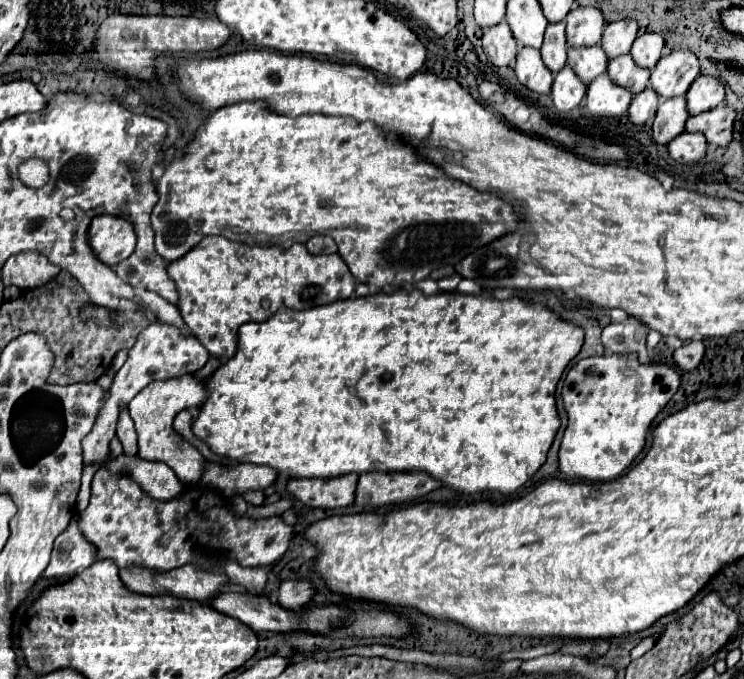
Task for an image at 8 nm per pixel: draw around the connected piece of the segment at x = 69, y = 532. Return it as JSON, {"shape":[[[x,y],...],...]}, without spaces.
{"shape":[[[76,519],[68,525],[68,529],[54,541],[52,559],[50,565],[44,571],[46,579],[58,579],[58,577],[70,577],[80,567],[88,567],[96,561],[96,549],[80,537],[76,529]]]}

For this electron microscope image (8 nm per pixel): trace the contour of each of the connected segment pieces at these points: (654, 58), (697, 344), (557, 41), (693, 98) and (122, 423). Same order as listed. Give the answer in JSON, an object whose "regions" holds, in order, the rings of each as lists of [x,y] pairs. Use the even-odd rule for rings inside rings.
{"regions":[[[[642,33],[636,37],[630,53],[640,67],[652,69],[662,57],[662,49],[664,49],[664,37],[660,33]]],[[[688,341],[680,349],[676,349],[676,353],[674,353],[674,361],[684,371],[696,369],[700,365],[702,357],[704,357],[704,345],[702,345],[702,341]]],[[[552,23],[546,29],[544,43],[542,43],[542,61],[552,71],[558,73],[566,65],[566,23]]],[[[700,75],[696,83],[692,83],[692,91],[686,95],[688,113],[696,115],[708,111],[720,103],[724,103],[724,85],[710,75]]],[[[120,407],[120,417],[118,417],[118,427],[116,427],[116,437],[120,439],[124,447],[124,455],[138,455],[138,441],[136,441],[136,429],[134,421],[128,415],[128,407]]]]}

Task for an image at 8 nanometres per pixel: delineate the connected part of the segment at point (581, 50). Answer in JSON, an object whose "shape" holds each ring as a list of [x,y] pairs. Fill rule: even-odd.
{"shape":[[[570,47],[568,49],[568,65],[576,71],[576,75],[588,85],[594,77],[606,71],[608,57],[602,47]]]}

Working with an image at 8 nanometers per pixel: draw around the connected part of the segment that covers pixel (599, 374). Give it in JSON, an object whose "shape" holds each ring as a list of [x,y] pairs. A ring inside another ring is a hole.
{"shape":[[[636,353],[600,355],[578,361],[566,375],[562,387],[564,407],[568,409],[568,429],[560,447],[560,473],[568,479],[610,481],[616,479],[646,445],[646,435],[654,417],[668,405],[680,389],[680,375],[664,363],[640,363]]]}

